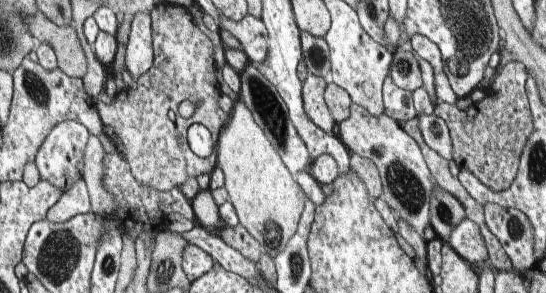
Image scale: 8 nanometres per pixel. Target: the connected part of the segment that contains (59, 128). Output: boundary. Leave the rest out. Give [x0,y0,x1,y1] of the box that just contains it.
[35,122,90,190]

